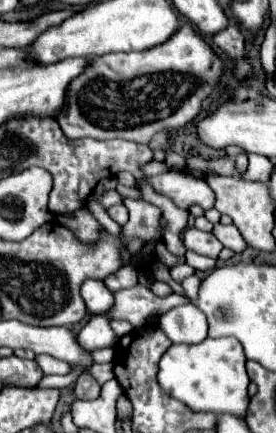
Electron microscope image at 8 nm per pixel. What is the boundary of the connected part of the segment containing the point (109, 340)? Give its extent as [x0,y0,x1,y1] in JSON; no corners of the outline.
[78,313,118,351]

